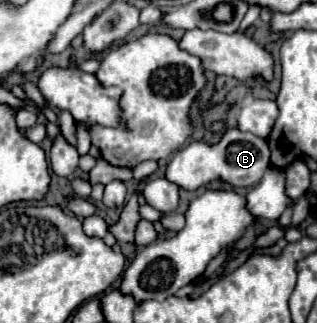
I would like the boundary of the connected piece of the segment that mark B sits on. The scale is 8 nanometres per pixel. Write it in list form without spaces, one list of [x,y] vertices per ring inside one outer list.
[[[228,127],[222,131],[216,143],[192,141],[184,149],[180,149],[168,163],[166,179],[186,191],[196,191],[202,185],[208,185],[216,179],[222,179],[232,187],[254,187],[264,177],[268,167],[270,167],[270,149],[266,139],[256,137],[254,133],[248,131],[240,131],[238,127]]]

